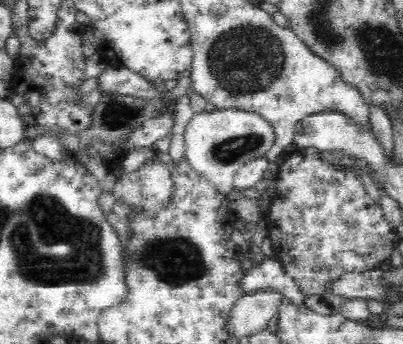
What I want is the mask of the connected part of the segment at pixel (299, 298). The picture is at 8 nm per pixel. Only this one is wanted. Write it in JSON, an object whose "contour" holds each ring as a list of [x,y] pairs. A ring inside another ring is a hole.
{"contour":[[[276,256],[266,257],[259,266],[253,266],[245,277],[241,279],[241,284],[245,288],[245,294],[263,288],[273,288],[289,299],[293,305],[301,305],[305,301],[305,295],[300,292],[299,286],[286,274],[281,262]]]}

